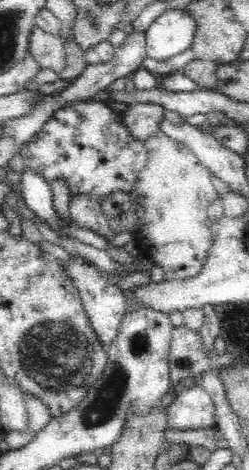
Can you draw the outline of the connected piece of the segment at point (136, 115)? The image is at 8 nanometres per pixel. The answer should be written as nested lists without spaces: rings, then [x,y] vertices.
[[[136,103],[128,106],[122,118],[132,138],[144,142],[159,130],[160,121],[164,119],[164,111],[166,109],[158,103]]]

